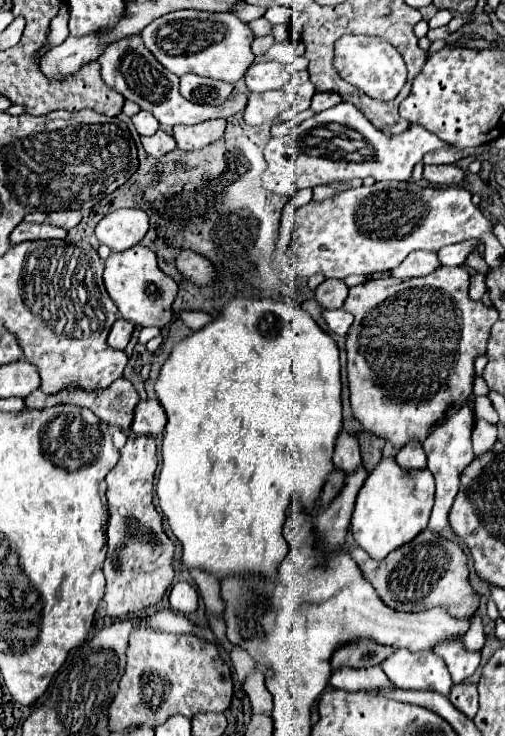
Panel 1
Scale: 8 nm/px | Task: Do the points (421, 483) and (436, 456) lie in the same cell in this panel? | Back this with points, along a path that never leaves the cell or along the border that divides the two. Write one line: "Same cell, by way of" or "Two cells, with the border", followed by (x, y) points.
Two cells, with the border (426, 468), (432, 473), (432, 478), (434, 478), (435, 480), (436, 487), (434, 505), (430, 514), (428, 528)

